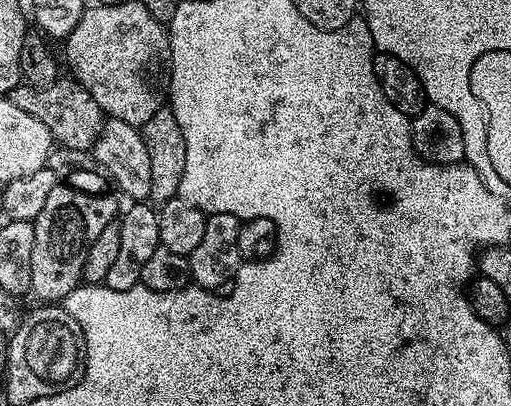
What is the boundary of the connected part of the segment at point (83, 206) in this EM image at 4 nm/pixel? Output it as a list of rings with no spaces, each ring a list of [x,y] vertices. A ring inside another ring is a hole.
[[[64,185],[51,189],[42,212],[32,220],[35,229],[35,245],[31,249],[30,292],[34,296],[37,294],[41,298],[38,300],[49,305],[64,301],[67,293],[71,293],[71,289],[82,284],[83,261],[87,257],[87,249],[91,249],[91,241],[95,241],[95,237],[99,237],[99,233],[103,233],[103,229],[107,229],[107,225],[114,222],[118,215],[119,206],[117,207],[116,201],[109,195],[88,195],[85,191],[76,191],[75,188],[64,187]]]

